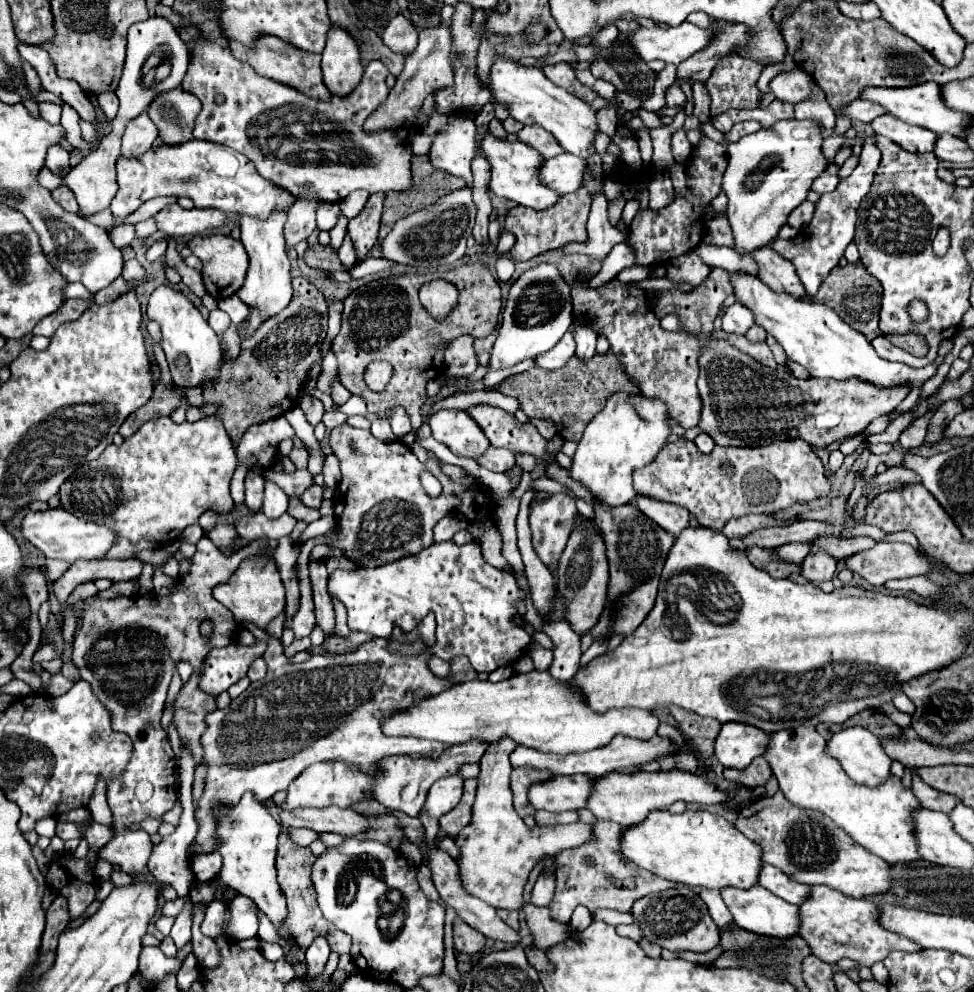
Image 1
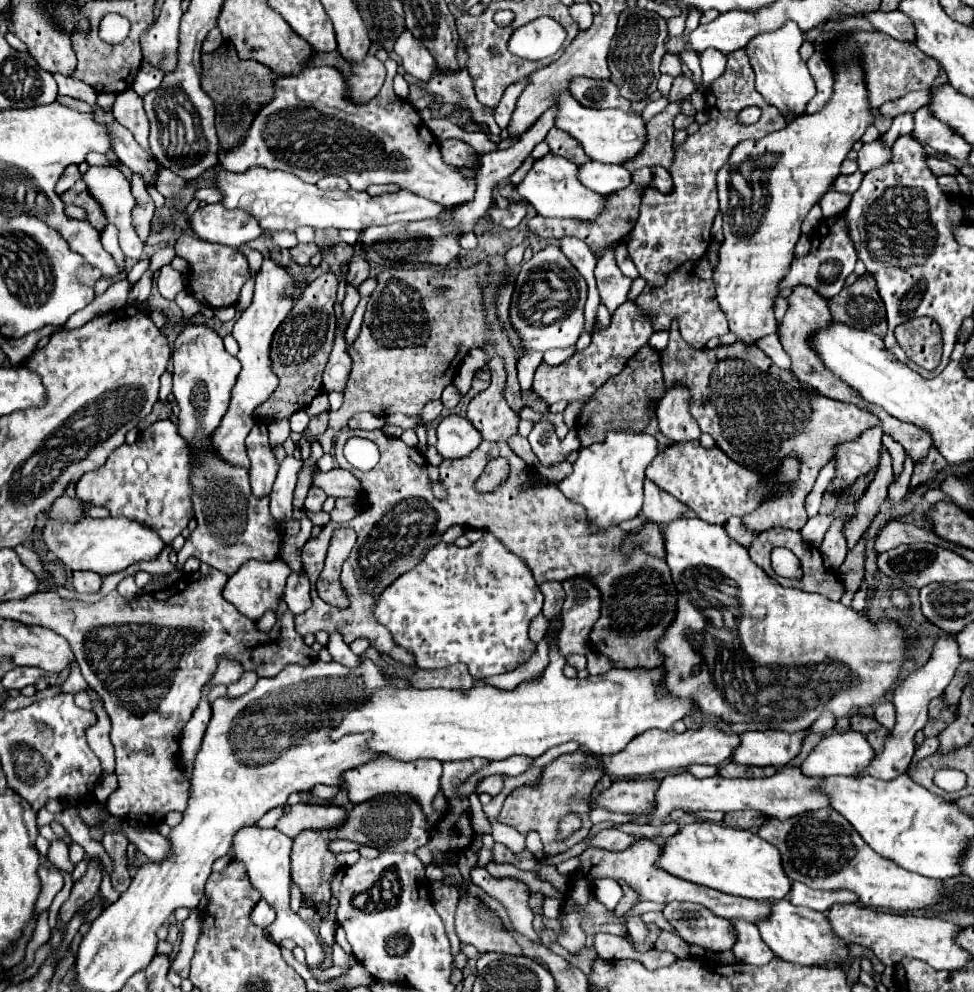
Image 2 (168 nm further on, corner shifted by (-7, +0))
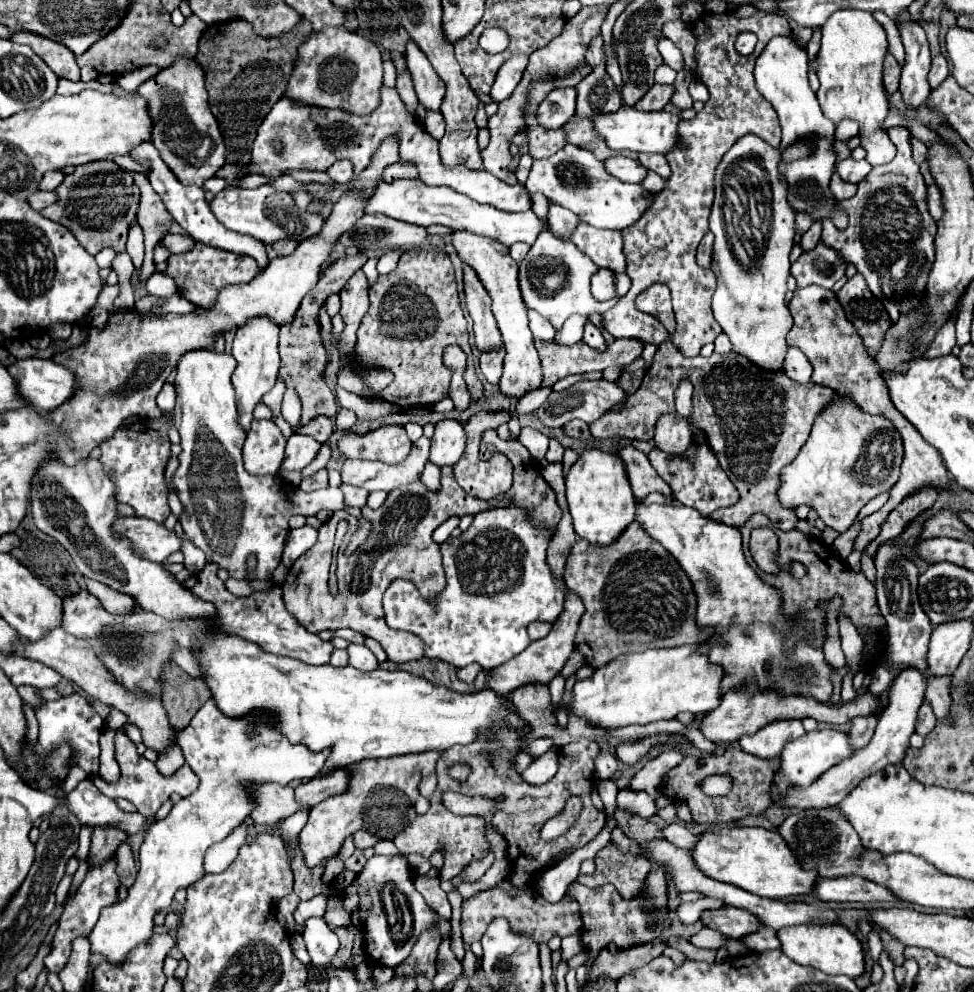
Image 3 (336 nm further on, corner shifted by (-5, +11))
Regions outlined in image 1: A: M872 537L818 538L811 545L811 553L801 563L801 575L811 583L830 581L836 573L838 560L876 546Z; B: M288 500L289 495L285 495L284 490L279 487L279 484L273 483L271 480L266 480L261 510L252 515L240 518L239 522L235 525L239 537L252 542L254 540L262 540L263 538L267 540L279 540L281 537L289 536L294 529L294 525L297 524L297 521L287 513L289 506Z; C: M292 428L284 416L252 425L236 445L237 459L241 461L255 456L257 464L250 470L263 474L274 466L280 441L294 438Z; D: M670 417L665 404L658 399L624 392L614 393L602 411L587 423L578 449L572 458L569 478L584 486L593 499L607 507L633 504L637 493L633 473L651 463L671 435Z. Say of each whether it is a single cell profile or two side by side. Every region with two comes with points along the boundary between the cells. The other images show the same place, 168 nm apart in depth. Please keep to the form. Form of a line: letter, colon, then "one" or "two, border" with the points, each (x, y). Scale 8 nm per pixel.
A: two, border (811, 552), (817, 549), (824, 549), (837, 560)
B: two, border (261, 510), (268, 518), (277, 518), (283, 512), (286, 512)
C: one
D: one

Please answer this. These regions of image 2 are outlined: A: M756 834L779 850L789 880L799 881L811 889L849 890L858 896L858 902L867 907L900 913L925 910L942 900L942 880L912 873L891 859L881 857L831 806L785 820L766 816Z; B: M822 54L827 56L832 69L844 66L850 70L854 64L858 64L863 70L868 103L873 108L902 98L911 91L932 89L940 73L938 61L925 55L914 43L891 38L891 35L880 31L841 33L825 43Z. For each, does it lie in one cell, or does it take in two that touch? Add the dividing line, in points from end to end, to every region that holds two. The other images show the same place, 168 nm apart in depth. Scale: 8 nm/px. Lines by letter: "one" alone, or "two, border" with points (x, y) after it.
A: one
B: one

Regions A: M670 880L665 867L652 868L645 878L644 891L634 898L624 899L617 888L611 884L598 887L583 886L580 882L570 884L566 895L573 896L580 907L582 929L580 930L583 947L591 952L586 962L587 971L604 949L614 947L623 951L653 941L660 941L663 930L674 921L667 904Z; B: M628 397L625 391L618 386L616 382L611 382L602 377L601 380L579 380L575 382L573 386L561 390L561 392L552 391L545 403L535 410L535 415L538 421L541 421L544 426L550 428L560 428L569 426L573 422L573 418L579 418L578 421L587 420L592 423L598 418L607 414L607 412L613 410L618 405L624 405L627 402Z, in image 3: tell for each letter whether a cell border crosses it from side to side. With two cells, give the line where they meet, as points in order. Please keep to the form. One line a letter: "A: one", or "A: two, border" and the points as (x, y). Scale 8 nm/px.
A: one
B: one

